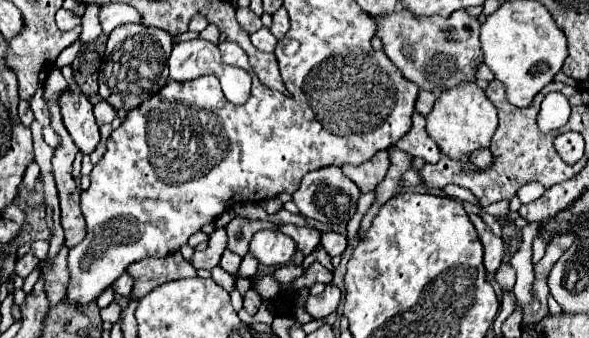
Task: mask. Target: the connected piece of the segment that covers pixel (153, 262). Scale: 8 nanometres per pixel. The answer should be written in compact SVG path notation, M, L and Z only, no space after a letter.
M176 251L168 254L168 258L144 258L140 262L132 262L132 266L128 266L128 274L134 278L132 298L142 298L164 282L197 276L197 270Z

